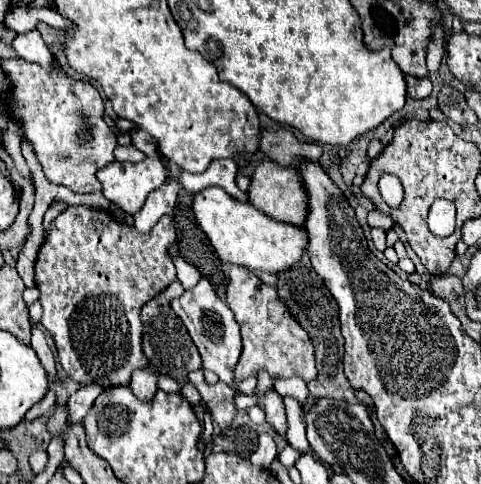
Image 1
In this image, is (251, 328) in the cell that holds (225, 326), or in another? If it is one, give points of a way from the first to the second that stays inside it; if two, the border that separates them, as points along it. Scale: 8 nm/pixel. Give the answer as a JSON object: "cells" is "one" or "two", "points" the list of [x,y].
{"cells":"two","points":[[225,300],[226,305],[232,310],[233,316],[235,317],[235,320],[238,322],[241,331],[242,352],[235,368],[235,383]]}

